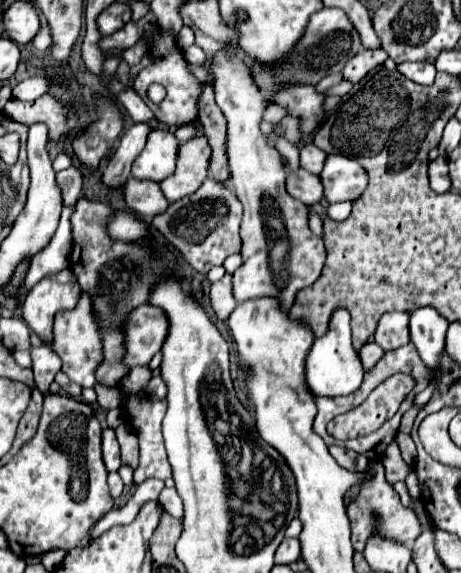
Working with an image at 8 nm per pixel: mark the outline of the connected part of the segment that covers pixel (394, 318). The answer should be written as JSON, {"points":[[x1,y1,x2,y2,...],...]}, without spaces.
{"points":[[386,312,376,328,374,340,382,350,392,350,396,346,404,346,410,342,410,332,408,332,408,312]]}

